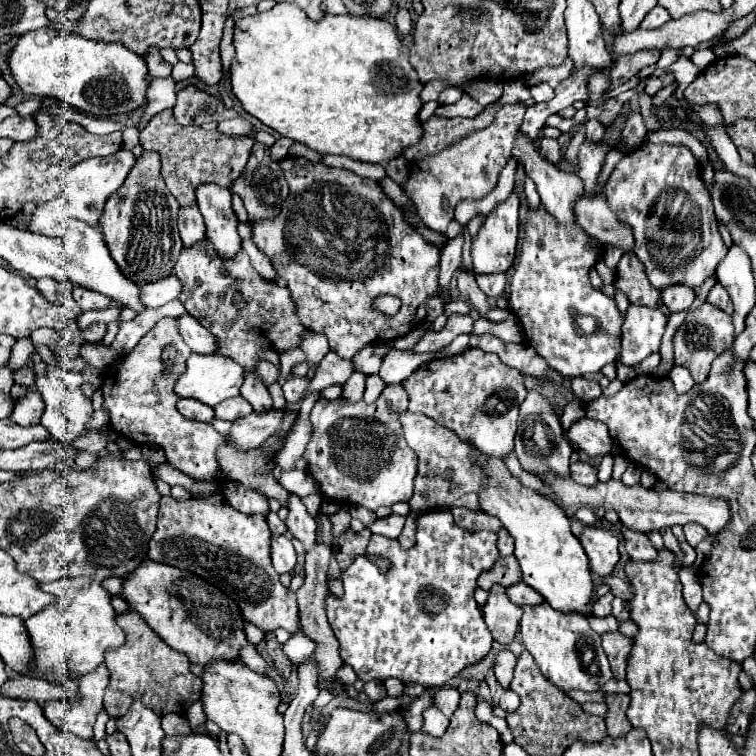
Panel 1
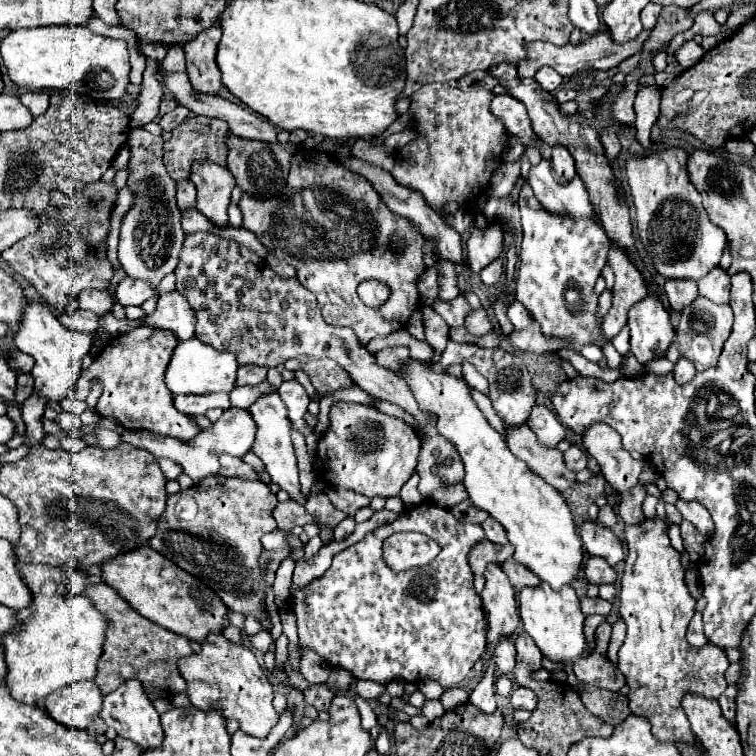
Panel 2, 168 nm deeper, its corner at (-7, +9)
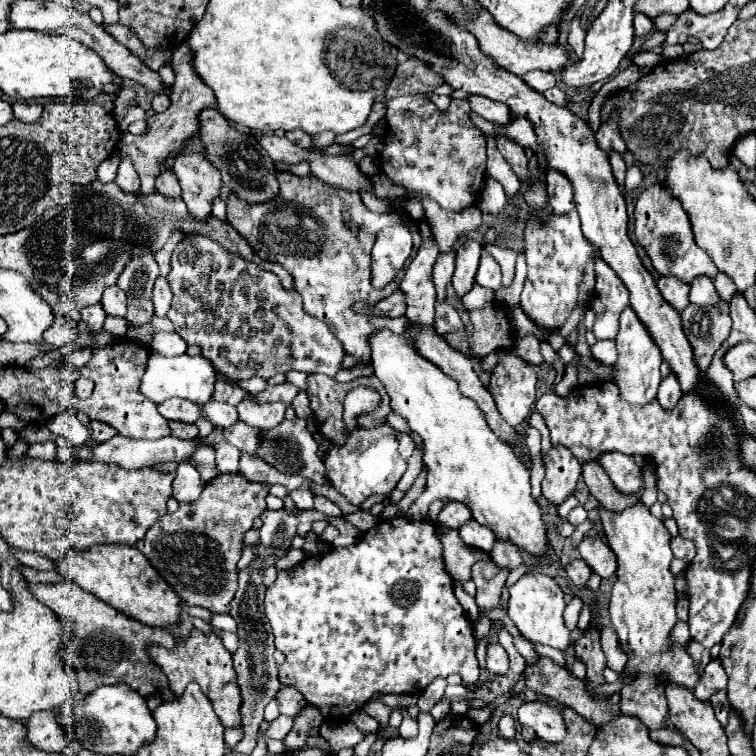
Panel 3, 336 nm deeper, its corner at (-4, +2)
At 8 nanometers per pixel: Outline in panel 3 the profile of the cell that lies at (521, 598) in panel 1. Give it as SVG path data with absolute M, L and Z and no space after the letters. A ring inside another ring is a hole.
M496 541L494 549L490 551L492 555L492 561L498 565L498 567L508 567L510 571L524 565L524 559L520 555L520 551L516 551L516 547L512 547L510 543L500 543Z

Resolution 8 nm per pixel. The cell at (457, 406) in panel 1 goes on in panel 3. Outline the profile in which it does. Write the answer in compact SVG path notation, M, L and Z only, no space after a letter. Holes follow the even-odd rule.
M512 353L502 355L492 371L488 391L492 393L504 421L518 427L526 421L532 403L536 401L536 373L520 357Z

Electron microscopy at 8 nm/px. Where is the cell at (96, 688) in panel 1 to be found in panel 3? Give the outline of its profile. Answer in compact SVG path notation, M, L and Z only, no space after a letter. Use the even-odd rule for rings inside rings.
M56 709L38 711L28 719L28 741L44 751L62 751L68 747L68 737L64 727L60 727L60 719L56 719Z

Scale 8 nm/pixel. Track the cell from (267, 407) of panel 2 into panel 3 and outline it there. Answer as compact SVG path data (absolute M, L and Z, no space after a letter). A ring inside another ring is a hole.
M240 421L226 429L228 443L236 445L242 453L248 453L252 457L256 457L260 443L264 443L264 439L260 439L260 435L262 435L262 431L258 427L248 427L246 423L240 423Z

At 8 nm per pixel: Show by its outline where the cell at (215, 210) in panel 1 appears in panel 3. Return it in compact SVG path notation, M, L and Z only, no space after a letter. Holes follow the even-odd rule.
M182 155L174 163L174 175L182 187L182 199L188 211L206 221L212 217L212 203L220 195L220 171L204 155Z

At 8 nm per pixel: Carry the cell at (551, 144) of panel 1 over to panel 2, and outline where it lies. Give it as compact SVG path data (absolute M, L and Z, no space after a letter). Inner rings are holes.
M555 146L551 154L551 166L557 172L557 176L565 182L571 182L575 178L575 162L571 160L571 154L563 146Z

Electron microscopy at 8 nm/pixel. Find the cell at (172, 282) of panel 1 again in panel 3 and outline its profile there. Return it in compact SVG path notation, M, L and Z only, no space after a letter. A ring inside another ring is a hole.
M118 285L108 287L108 291L104 291L100 303L102 303L102 307L108 315L114 315L114 317L124 317L126 315L128 297L124 295L124 291L120 291Z

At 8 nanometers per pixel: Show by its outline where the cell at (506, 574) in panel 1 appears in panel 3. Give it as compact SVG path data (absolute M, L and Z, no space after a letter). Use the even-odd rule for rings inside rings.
M440 527L440 539L444 545L444 563L446 571L454 581L466 583L470 581L470 569L476 561L490 561L492 557L476 547L468 547L456 529Z

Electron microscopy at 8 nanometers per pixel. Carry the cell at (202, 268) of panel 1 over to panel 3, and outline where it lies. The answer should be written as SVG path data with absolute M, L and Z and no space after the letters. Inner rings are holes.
M204 241L204 245L182 243L172 253L172 271L168 275L168 283L174 293L174 301L168 319L174 323L176 333L186 343L200 345L202 355L208 357L214 367L232 381L250 377L270 379L276 373L286 373L290 369L336 377L336 373L342 369L346 351L340 347L336 335L320 319L304 311L300 293L294 289L284 289L274 273L264 271L244 257L220 247L216 241Z

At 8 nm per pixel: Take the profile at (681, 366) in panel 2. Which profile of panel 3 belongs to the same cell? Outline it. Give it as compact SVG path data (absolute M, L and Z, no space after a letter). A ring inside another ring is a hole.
M670 373L670 375L662 381L662 385L660 385L660 389L658 389L658 401L660 401L666 409L672 409L672 407L678 403L680 397L682 397L680 383L674 379L674 373Z

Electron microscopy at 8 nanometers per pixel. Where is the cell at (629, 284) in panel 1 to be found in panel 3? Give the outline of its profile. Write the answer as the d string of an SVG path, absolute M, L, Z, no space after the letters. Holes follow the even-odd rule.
M594 259L594 271L596 271L596 289L592 299L592 309L596 309L598 317L592 327L598 341L602 339L616 339L616 331L620 327L618 317L624 307L630 305L628 289L622 283L622 279L612 271L604 259Z

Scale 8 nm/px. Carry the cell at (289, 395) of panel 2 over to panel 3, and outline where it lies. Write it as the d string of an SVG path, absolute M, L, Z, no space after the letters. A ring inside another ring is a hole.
M246 395L244 401L238 405L238 415L244 423L260 427L260 429L270 429L276 427L284 421L284 411L288 409L286 403L266 403L258 405L252 401L252 395Z

